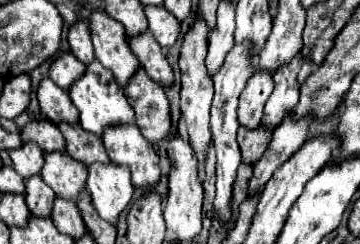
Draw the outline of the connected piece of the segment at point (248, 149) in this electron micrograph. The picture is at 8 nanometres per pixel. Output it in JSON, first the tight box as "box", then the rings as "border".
{"box":[237,128,271,164],"border":[[[239,128],[237,142],[239,142],[239,148],[241,148],[241,160],[245,164],[255,164],[263,156],[263,152],[269,144],[269,138],[271,138],[271,134],[263,128],[257,128],[257,130]]]}

